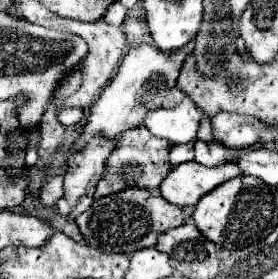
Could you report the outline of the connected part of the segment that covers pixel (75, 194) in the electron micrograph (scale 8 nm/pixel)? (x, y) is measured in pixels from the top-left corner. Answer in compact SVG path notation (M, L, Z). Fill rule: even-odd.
M90 141L82 153L78 153L78 161L74 161L74 169L66 175L66 201L72 205L70 216L75 218L83 213L94 201L94 187L102 175L104 161L110 155L114 141Z

